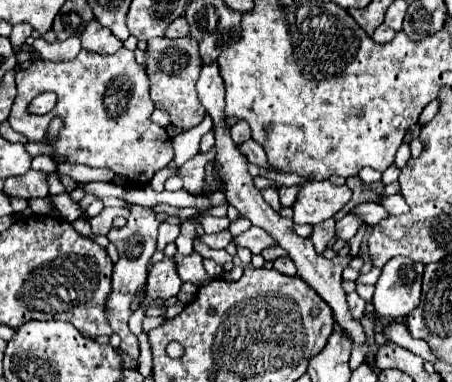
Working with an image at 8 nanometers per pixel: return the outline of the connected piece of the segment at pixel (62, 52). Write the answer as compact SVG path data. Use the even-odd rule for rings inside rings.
M71 36L65 41L54 43L48 43L42 37L39 37L34 40L33 47L39 52L42 59L53 62L73 60L82 49L79 36Z

